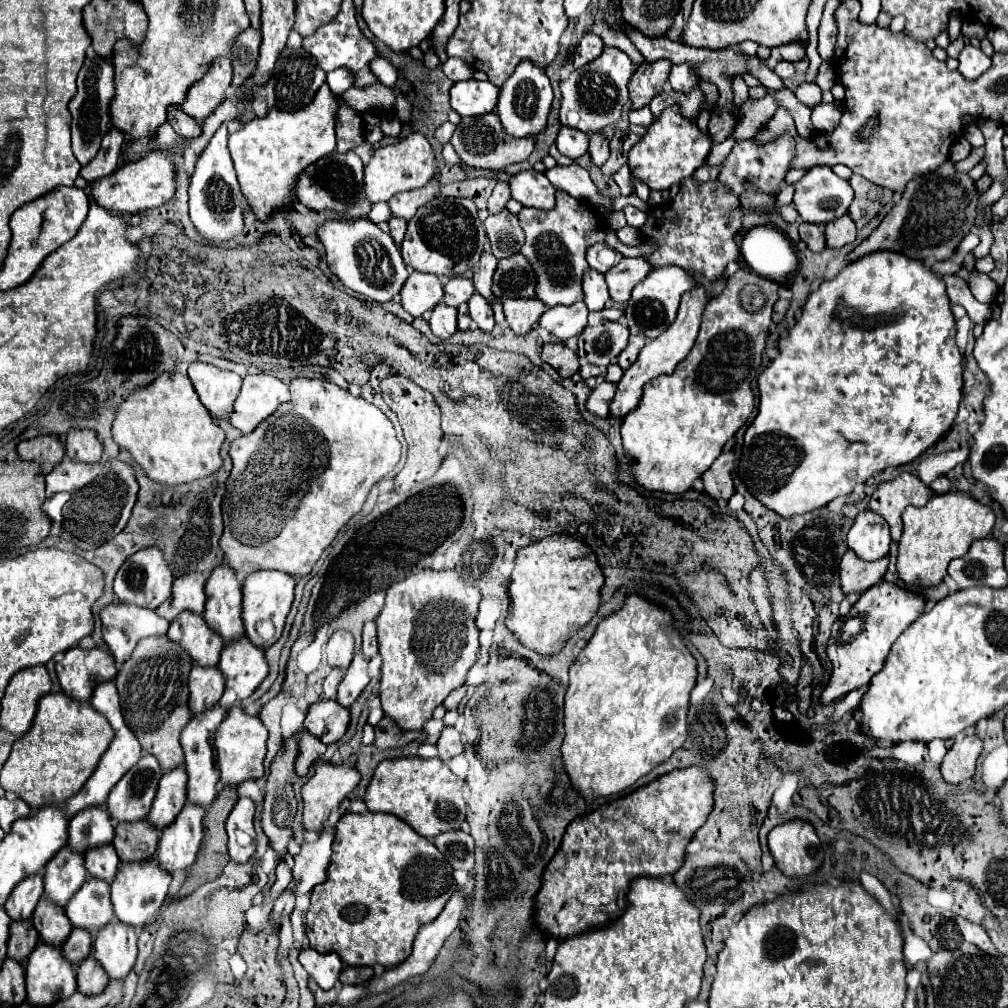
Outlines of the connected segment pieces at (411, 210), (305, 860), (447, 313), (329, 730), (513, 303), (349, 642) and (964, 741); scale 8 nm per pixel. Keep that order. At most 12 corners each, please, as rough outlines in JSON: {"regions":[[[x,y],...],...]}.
{"regions":[[[440,174],[420,190],[396,194],[390,210],[410,220],[440,192]],[[334,830],[302,844],[292,866],[292,892],[308,894],[326,880]],[[444,302],[430,312],[430,330],[442,340],[458,330],[456,308]],[[334,700],[310,706],[304,728],[324,744],[348,728],[348,708]],[[506,298],[504,316],[516,334],[536,328],[546,306],[538,298]],[[338,630],[326,644],[326,662],[346,670],[354,656],[354,638]],[[958,738],[940,764],[948,784],[972,778],[982,742]]]}

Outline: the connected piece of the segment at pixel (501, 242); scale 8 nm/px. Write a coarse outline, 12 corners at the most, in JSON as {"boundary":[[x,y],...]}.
{"boundary":[[506,208],[486,218],[492,254],[520,252],[524,232]]}

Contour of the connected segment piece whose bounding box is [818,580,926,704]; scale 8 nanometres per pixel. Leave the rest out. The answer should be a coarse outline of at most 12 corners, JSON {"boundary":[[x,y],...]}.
{"boundary":[[886,580],[862,592],[848,618],[864,622],[846,644],[832,626],[830,704],[882,670],[894,640],[926,602]]}

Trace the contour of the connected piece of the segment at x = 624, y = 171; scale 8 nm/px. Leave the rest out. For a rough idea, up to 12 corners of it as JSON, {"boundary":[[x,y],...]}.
{"boundary":[[622,166],[614,176],[624,196],[634,192],[630,168]]}

